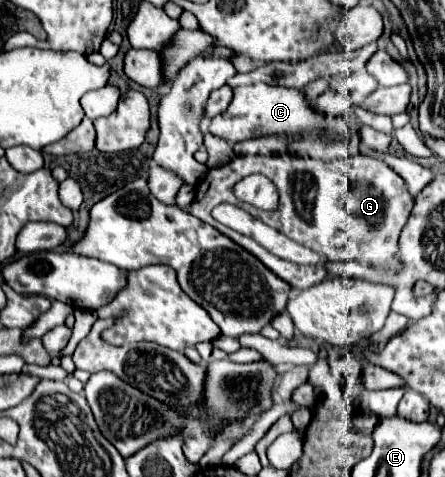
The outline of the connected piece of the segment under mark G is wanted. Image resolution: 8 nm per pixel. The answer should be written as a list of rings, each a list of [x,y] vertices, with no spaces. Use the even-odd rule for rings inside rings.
[[[287,152],[279,156],[237,156],[219,168],[211,168],[197,186],[195,200],[191,204],[191,214],[215,226],[221,234],[231,238],[235,244],[239,244],[241,248],[247,248],[247,252],[253,252],[253,256],[257,256],[259,262],[263,262],[275,276],[287,282],[293,290],[307,290],[319,284],[325,278],[325,268],[299,266],[289,260],[281,260],[269,250],[265,250],[261,244],[257,244],[253,238],[247,238],[219,224],[211,216],[211,210],[225,202],[247,210],[249,214],[253,214],[267,226],[279,230],[293,242],[311,248],[319,256],[327,258],[329,262],[355,260],[365,266],[387,268],[387,270],[399,268],[399,234],[403,226],[407,224],[407,216],[413,208],[413,198],[409,196],[405,182],[389,166],[375,162],[367,156],[347,156],[347,158],[323,162],[323,160],[311,160],[311,158],[303,158],[303,156],[295,156]],[[309,170],[335,170],[333,178],[329,178],[329,184],[321,184],[321,190],[315,192],[315,196],[309,194]],[[255,172],[267,176],[277,186],[279,206],[273,212],[259,210],[233,196],[235,182]],[[331,182],[333,182],[333,192],[331,192]],[[335,230],[345,230],[349,236],[349,242],[343,248],[331,246],[331,236]]]

